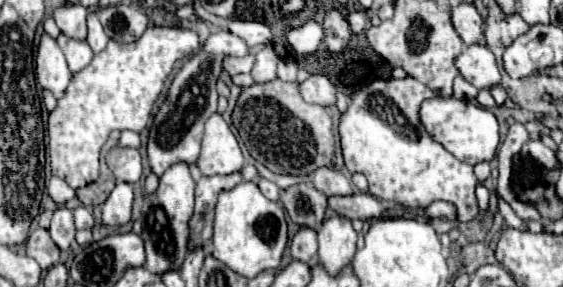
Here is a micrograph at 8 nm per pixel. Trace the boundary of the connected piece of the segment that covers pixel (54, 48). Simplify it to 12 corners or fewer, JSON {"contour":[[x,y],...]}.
{"contour":[[44,34],[36,58],[40,86],[62,98],[72,74],[56,40]]}

